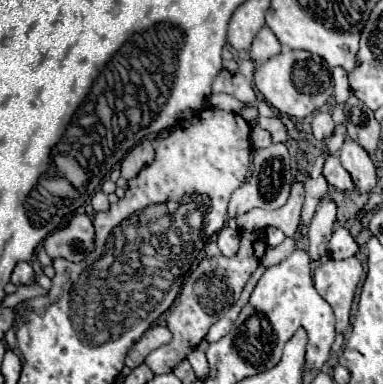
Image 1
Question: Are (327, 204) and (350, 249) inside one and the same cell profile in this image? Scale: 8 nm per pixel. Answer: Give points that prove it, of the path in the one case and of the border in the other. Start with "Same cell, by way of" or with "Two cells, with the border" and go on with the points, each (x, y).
Two cells, with the border (329, 258), (327, 246), (330, 242), (333, 230), (335, 230), (336, 226)

